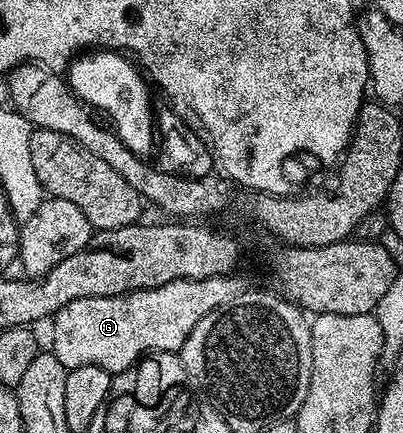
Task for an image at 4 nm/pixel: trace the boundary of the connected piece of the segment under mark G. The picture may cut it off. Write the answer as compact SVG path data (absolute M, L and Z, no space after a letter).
M226 276L200 281L174 281L165 283L165 287L137 289L133 293L122 293L119 297L78 297L55 314L50 348L67 370L96 365L112 375L132 368L140 358L152 351L175 353L183 348L189 331L201 323L205 314L221 307L236 292L231 280L230 276Z

